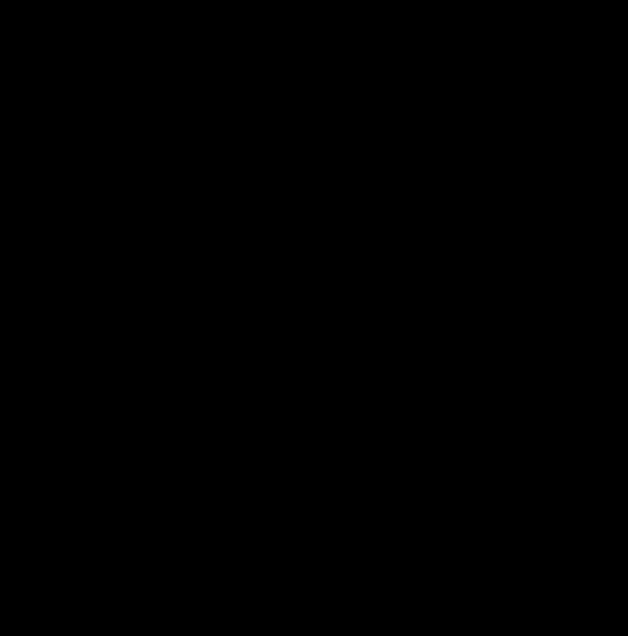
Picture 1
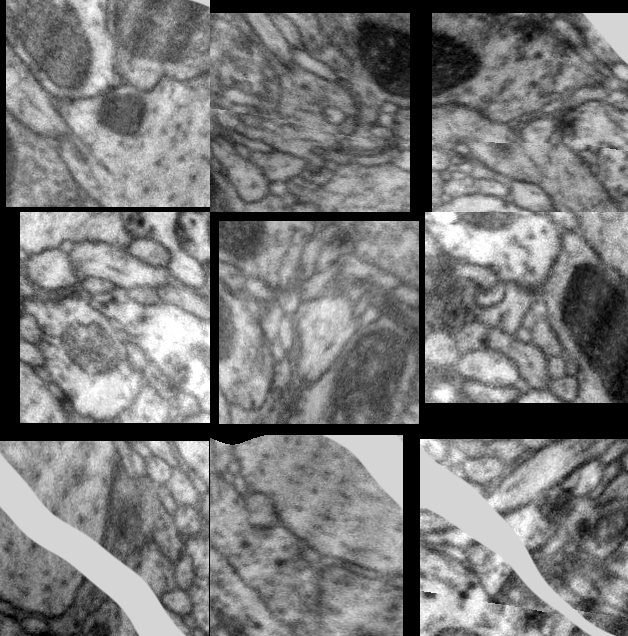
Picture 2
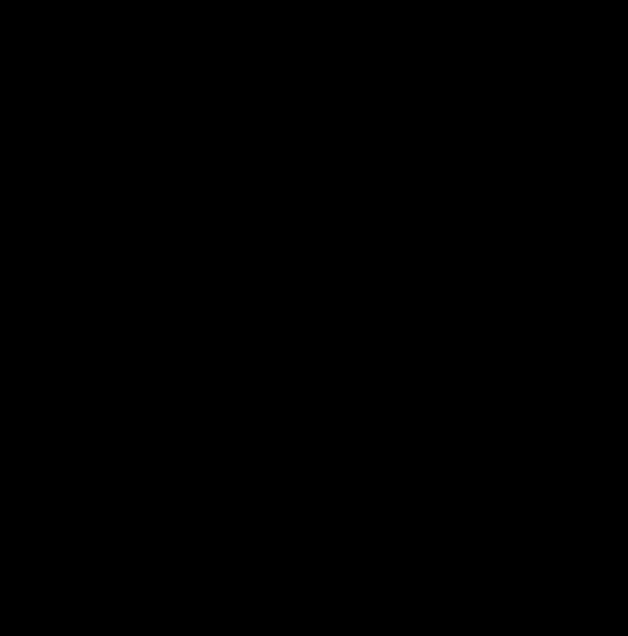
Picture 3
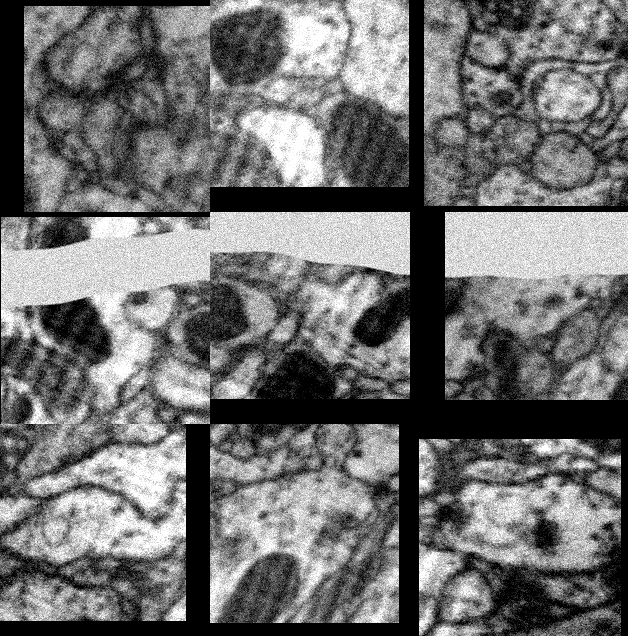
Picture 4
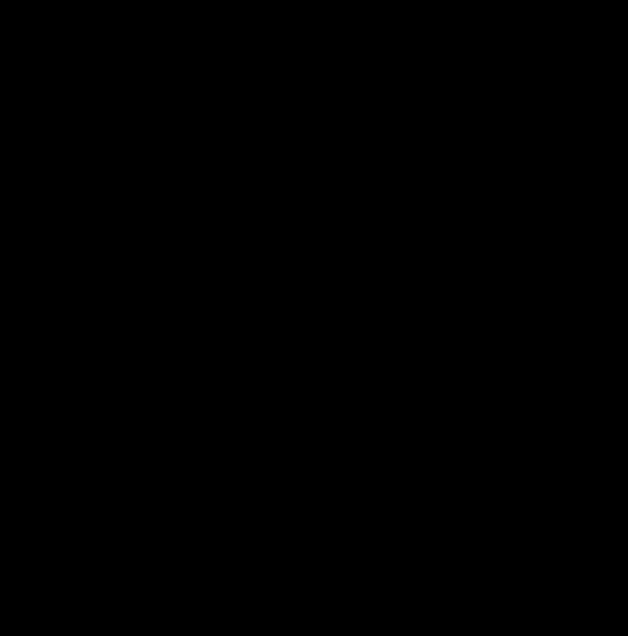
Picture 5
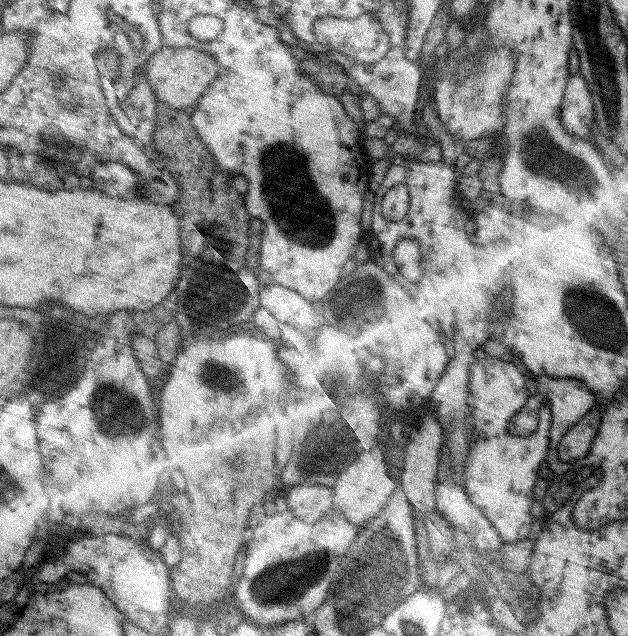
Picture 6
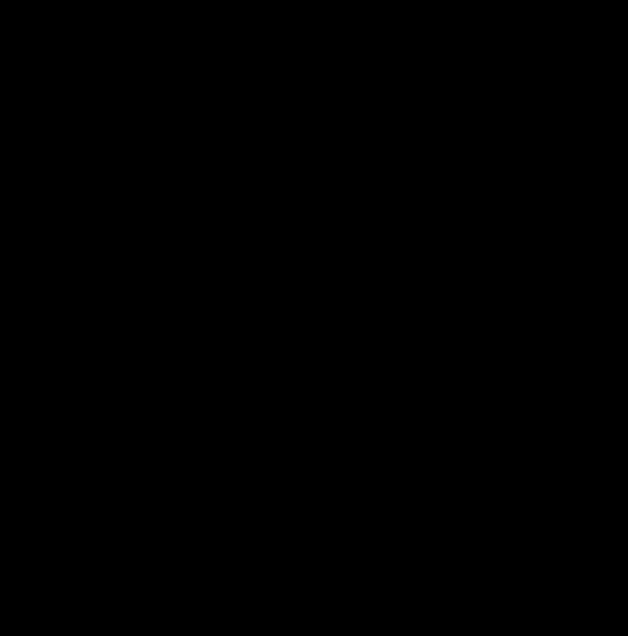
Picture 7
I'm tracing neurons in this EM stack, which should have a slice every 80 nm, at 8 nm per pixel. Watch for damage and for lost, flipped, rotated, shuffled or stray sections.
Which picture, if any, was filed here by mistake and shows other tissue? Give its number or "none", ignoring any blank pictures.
2

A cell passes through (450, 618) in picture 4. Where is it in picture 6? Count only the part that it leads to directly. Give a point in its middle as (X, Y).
(578, 114)

